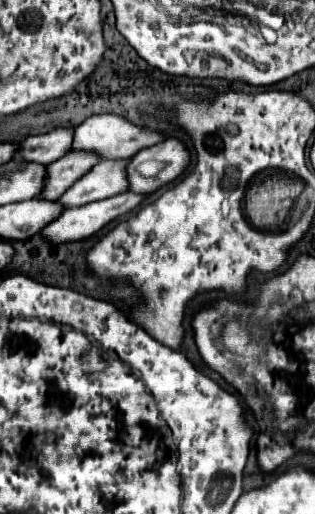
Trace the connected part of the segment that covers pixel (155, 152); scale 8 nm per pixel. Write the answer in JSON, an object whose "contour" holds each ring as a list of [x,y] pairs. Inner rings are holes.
{"contour":[[[168,137],[166,141],[142,149],[128,165],[130,191],[154,193],[160,187],[178,179],[190,165],[190,151],[182,139]]]}

